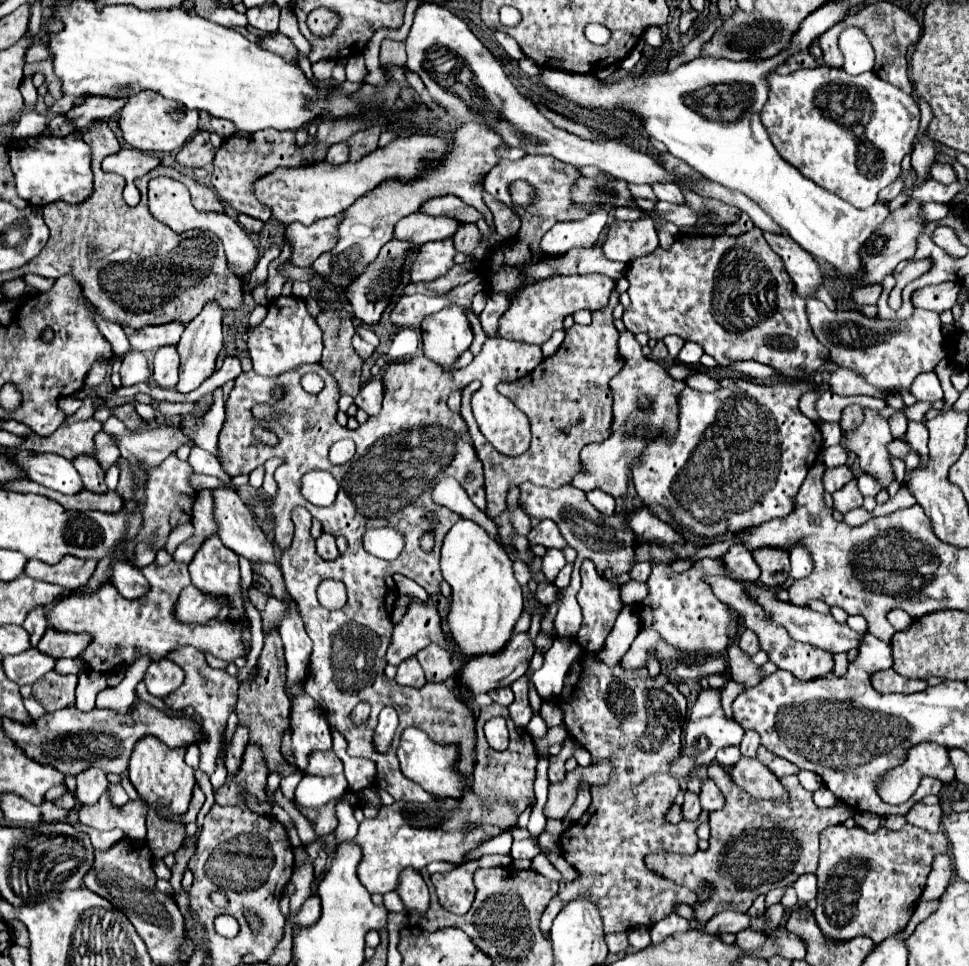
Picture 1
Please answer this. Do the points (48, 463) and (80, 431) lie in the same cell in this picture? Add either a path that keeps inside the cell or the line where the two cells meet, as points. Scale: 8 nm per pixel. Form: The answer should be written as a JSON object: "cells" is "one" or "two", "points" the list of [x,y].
{"cells":"two","points":[[17,451],[33,452],[35,453],[35,455],[52,453],[57,454],[58,456],[62,456],[62,458],[68,459],[69,461],[72,461]]}

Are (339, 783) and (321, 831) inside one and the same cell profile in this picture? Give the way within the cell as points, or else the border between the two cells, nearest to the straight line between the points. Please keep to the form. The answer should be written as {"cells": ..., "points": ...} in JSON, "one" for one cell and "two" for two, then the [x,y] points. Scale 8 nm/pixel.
{"cells":"two","points":[[297,803],[305,807],[318,807],[330,803],[330,800],[339,799]]}

